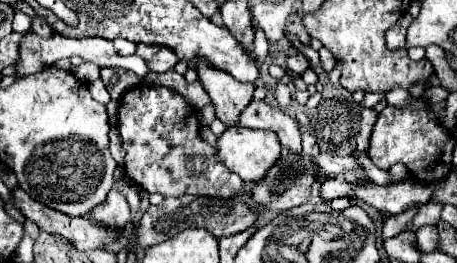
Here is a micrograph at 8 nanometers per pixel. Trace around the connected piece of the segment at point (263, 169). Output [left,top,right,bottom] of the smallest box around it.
[218,128,280,182]

